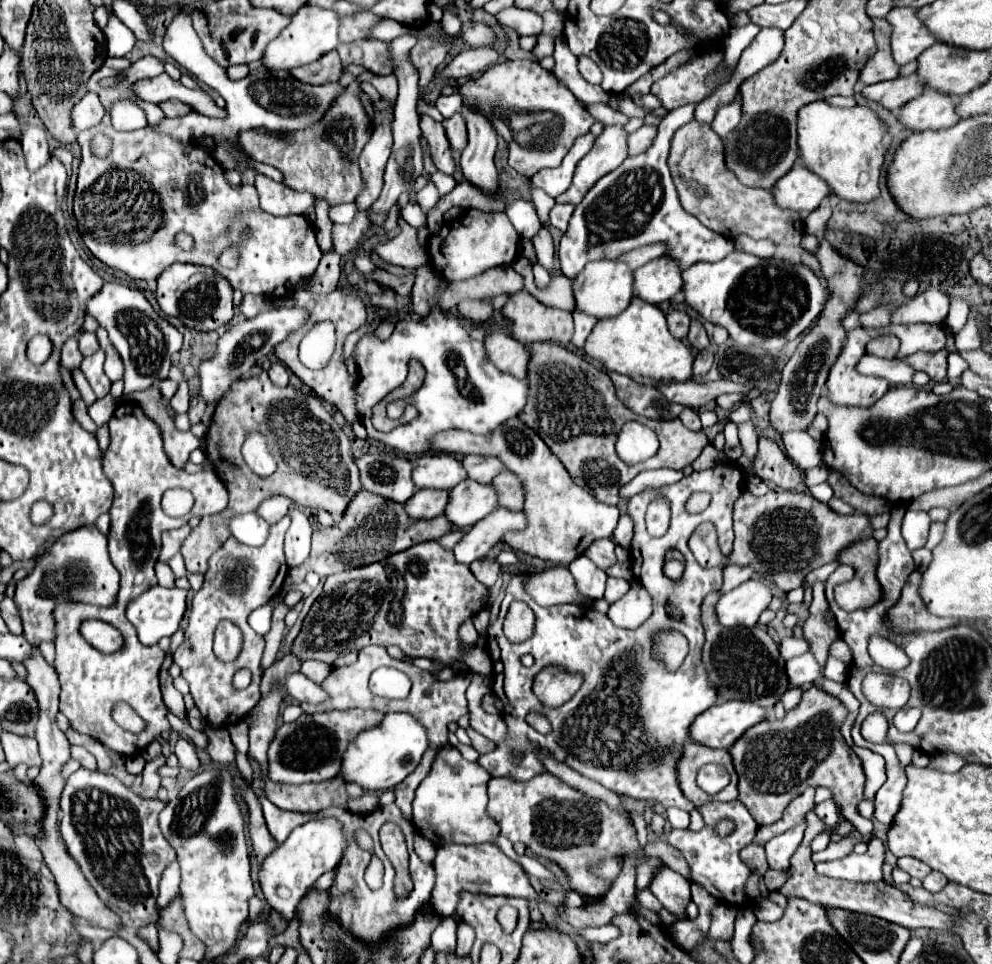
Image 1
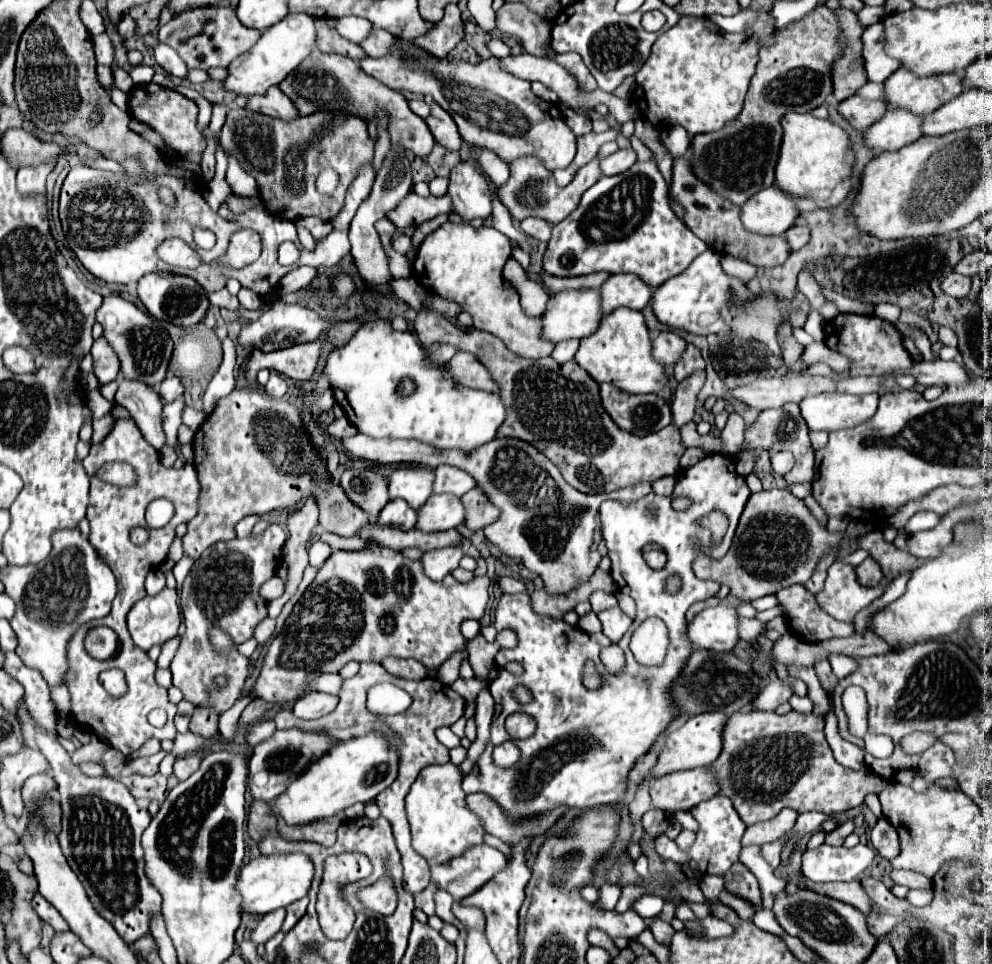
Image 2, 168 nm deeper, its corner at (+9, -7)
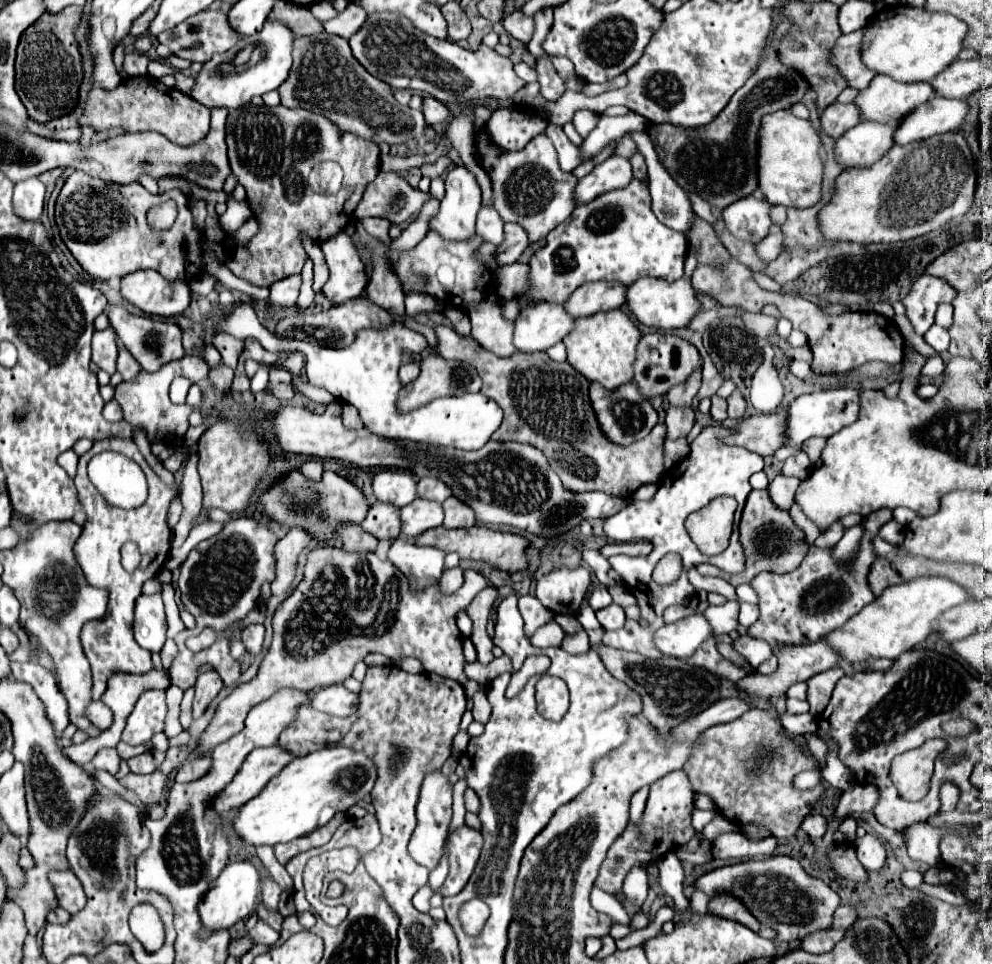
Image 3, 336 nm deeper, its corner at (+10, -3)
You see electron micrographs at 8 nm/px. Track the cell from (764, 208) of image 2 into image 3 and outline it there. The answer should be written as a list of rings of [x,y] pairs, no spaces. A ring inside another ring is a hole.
[[[749,195],[725,207],[721,217],[725,219],[725,227],[733,237],[757,243],[769,233],[769,227],[773,225],[769,219],[769,209],[771,205],[765,199],[755,199]]]

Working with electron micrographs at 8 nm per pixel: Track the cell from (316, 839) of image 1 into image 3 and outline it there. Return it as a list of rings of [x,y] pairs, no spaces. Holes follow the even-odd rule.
[[[249,861],[227,863],[227,867],[215,879],[215,885],[205,893],[205,899],[201,899],[201,905],[197,907],[203,923],[201,935],[209,935],[209,931],[217,929],[229,929],[237,921],[247,919],[255,911],[257,901],[261,901],[261,875],[255,871],[255,867]]]

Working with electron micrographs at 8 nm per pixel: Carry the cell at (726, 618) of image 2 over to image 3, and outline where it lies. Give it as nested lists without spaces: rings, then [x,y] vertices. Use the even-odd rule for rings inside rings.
[[[691,615],[657,629],[653,635],[653,645],[667,657],[687,659],[709,637],[713,637],[713,631],[705,617]]]

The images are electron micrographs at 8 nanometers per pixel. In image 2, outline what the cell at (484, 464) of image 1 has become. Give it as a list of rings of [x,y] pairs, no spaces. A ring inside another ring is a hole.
[[[440,465],[436,469],[436,481],[434,481],[434,493],[452,493],[462,497],[466,491],[474,489],[476,483],[472,479],[472,475],[466,475],[462,469],[458,467],[450,467],[450,465]]]

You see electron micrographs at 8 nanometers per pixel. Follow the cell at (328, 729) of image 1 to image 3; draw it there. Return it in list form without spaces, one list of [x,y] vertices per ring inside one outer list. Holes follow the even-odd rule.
[[[279,745],[253,749],[237,775],[231,779],[229,787],[221,791],[221,797],[213,799],[213,803],[217,803],[217,811],[225,813],[229,809],[241,807],[243,803],[253,799],[253,795],[259,795],[267,781],[277,775],[291,759],[293,755],[289,755],[289,751]]]

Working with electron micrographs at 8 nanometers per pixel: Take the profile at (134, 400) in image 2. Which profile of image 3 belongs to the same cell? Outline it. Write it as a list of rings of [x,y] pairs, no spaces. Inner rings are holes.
[[[119,345],[119,357],[117,357],[117,371],[123,375],[123,379],[133,379],[139,373],[139,363],[133,359],[133,355],[129,355],[129,351]]]

